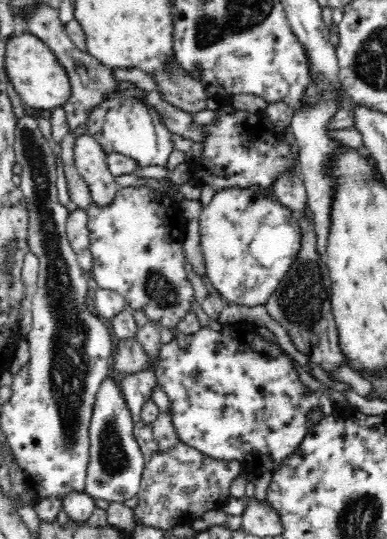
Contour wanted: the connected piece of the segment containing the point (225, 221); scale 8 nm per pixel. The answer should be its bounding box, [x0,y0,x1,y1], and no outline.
[200,188,301,305]

